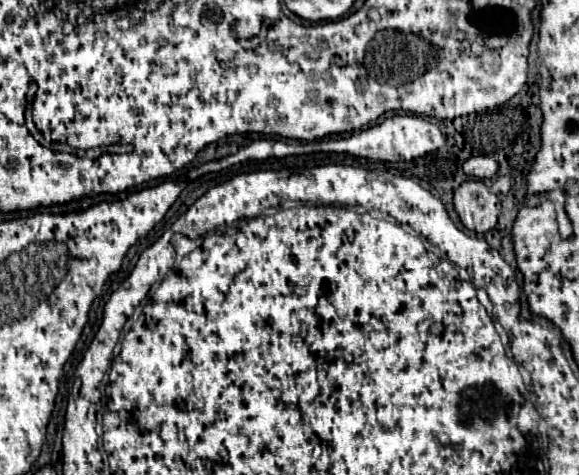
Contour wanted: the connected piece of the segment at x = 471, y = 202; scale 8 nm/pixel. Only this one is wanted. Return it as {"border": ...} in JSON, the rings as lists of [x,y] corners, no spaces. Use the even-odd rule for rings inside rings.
{"border":[[[466,181],[454,191],[454,207],[460,221],[476,233],[492,231],[502,213],[498,195],[482,181]]]}

